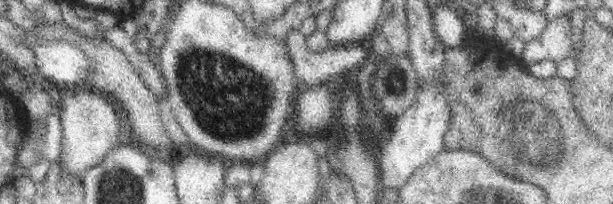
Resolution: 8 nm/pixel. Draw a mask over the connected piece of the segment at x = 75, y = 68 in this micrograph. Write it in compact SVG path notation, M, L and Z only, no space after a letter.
M27 32L27 39L35 51L37 73L48 85L85 82L88 58L73 44L66 42L38 44L30 32Z

